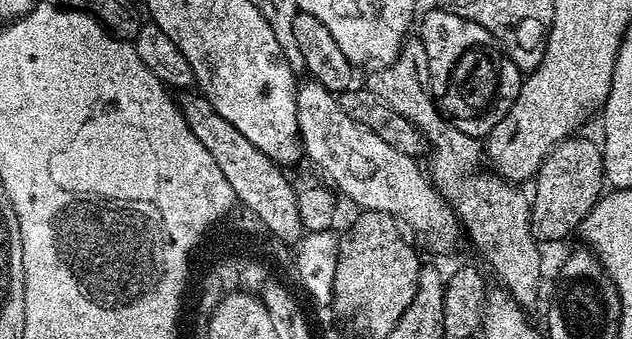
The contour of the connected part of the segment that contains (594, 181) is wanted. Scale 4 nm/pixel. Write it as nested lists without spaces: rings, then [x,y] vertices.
[[[581,136],[564,138],[537,169],[537,187],[531,190],[529,223],[531,236],[538,243],[557,242],[560,238],[567,237],[572,230],[574,233],[606,189],[601,146],[589,138],[577,137]]]

